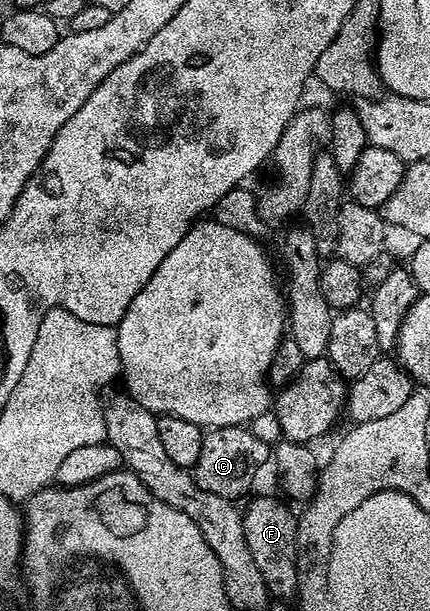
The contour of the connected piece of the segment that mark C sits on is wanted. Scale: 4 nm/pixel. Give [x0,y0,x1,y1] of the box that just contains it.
[192,426,272,500]

